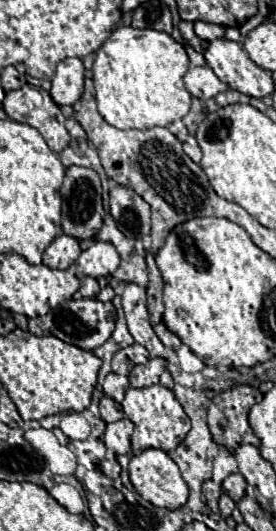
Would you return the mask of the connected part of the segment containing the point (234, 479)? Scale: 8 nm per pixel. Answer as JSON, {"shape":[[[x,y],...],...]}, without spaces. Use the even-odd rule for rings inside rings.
{"shape":[[[229,475],[229,477],[223,481],[223,491],[225,491],[235,503],[245,495],[245,487],[247,487],[247,483],[245,483],[243,475]]]}

